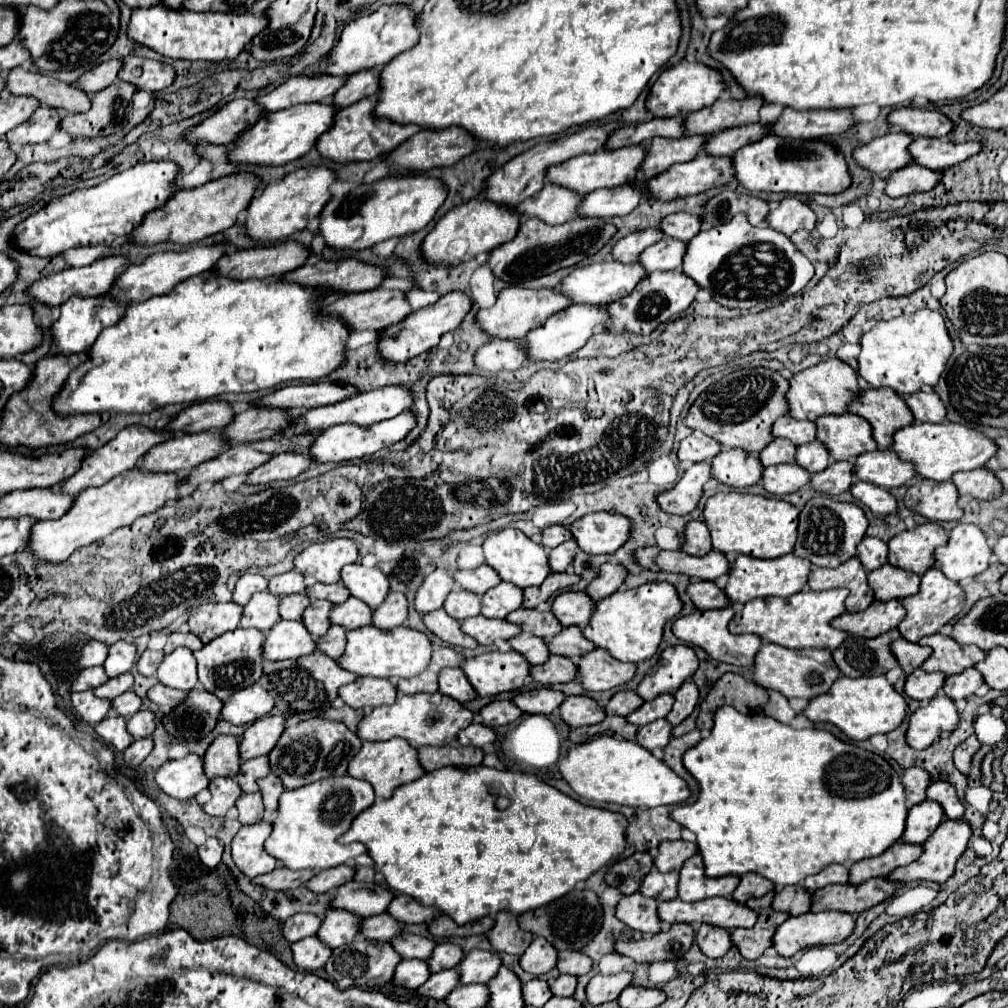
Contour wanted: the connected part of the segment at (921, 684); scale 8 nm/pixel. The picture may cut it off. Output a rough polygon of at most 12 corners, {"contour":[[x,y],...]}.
{"contour":[[916,669],[904,691],[926,703],[944,687],[946,675]]}

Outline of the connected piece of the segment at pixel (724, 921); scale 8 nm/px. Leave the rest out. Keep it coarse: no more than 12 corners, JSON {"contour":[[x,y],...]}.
{"contour":[[732,897],[658,905],[666,923],[710,923],[728,931],[756,923]]}

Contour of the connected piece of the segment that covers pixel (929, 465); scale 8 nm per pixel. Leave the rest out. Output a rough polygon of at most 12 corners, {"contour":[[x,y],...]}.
{"contour":[[916,421],[892,449],[920,477],[948,481],[982,467],[996,443],[950,421]]}

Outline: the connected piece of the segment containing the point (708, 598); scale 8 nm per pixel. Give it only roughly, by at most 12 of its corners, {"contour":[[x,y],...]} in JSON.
{"contour":[[696,579],[688,585],[698,609],[730,605],[714,581]]}

